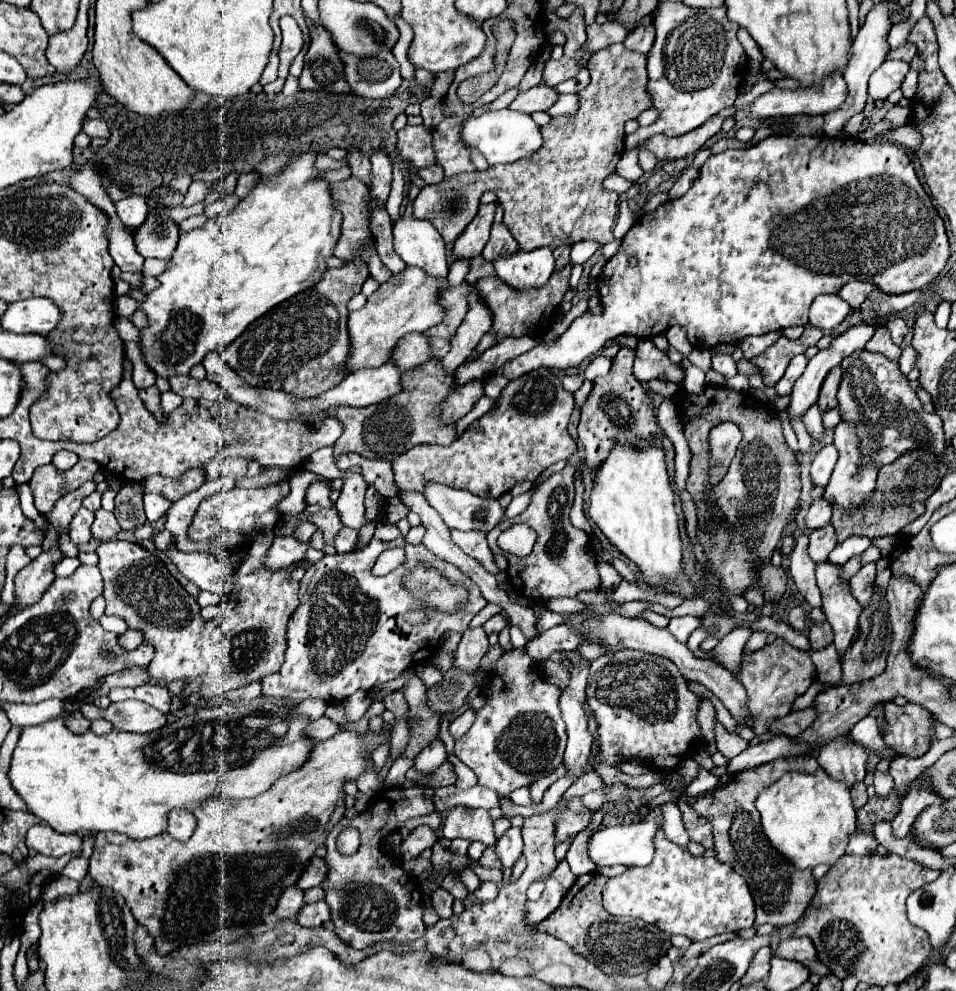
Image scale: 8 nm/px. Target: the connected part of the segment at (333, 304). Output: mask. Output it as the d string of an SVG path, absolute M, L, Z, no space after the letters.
M358 260L346 262L346 266L338 270L328 268L314 288L278 304L252 322L222 350L224 362L250 386L284 390L298 394L300 398L318 396L320 392L334 388L340 384L340 378L348 376L346 362L350 340L346 330L346 304L360 292L366 278L368 268Z

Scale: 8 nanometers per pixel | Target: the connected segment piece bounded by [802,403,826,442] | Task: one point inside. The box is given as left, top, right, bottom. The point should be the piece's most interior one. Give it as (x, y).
(812, 418)

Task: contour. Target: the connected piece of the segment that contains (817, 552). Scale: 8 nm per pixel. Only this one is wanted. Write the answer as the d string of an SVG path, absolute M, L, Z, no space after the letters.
M826 524L824 528L818 528L810 534L810 546L808 546L808 556L820 564L824 560L828 560L828 554L834 550L836 546L836 534L832 524Z

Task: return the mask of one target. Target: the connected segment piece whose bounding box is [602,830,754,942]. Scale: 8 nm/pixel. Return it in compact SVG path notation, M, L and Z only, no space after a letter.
M664 832L656 834L656 854L646 868L632 866L624 874L610 878L604 886L604 908L614 916L632 916L648 924L656 924L668 934L688 936L692 942L722 934L738 932L740 928L750 928L754 924L754 900L750 896L748 884L740 874L736 874L728 864L716 858L694 858L686 848L676 846L664 838Z

